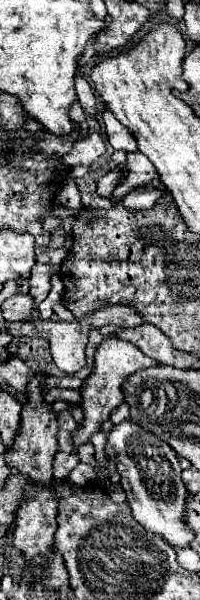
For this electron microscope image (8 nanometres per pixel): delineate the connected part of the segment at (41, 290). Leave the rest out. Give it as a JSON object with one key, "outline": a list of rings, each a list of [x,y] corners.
{"outline":[[[37,263],[35,265],[35,271],[31,273],[33,277],[29,279],[29,295],[35,299],[35,303],[39,305],[47,295],[49,295],[49,289],[51,289],[51,265],[43,265],[43,263]]]}

